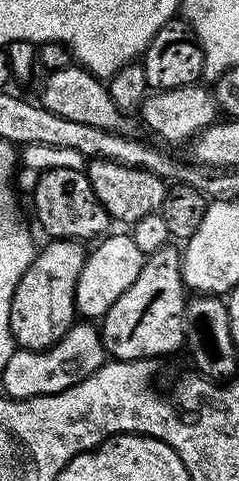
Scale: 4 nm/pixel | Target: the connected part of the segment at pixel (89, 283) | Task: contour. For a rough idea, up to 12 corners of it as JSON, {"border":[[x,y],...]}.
{"border":[[131,234],[97,239],[74,286],[81,317],[103,318],[146,254]]}

